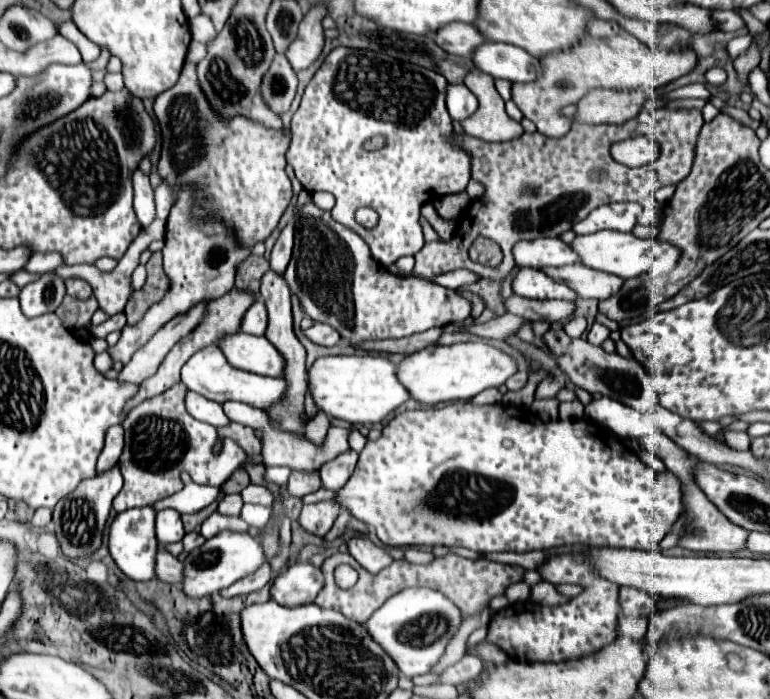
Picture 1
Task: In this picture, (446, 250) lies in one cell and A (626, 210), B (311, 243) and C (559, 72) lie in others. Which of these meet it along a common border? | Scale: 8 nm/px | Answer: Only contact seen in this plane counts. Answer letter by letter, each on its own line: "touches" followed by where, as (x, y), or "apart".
A: touches (589, 213)
B: touches (423, 279)
C: touches (555, 137)

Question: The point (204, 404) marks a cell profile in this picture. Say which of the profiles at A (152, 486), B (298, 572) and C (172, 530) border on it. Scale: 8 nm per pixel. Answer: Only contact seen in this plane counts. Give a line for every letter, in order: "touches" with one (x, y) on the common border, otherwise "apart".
A: touches (195, 417)
B: apart
C: apart

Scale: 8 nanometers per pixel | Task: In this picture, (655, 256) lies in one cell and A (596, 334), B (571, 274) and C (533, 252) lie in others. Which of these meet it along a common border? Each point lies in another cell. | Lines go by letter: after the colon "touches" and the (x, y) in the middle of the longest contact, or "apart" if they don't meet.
A: apart
B: touches (601, 271)
C: touches (575, 252)

